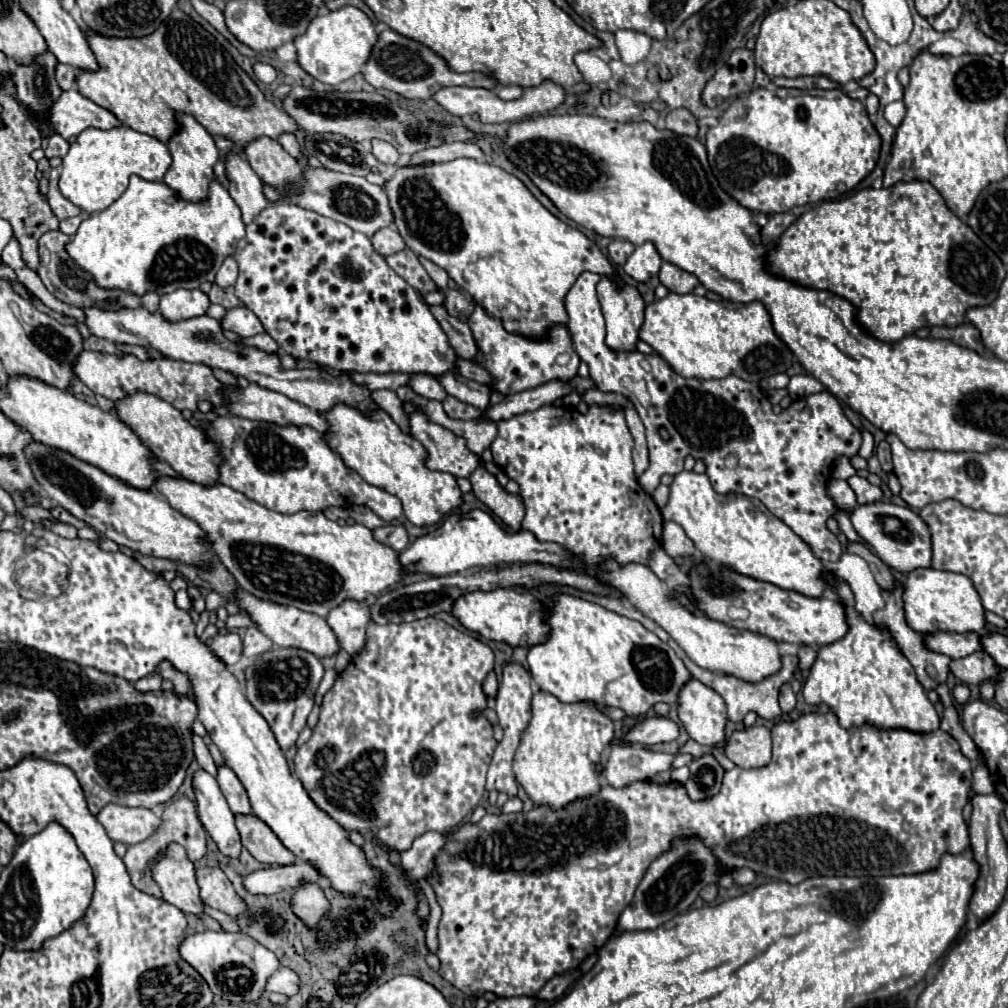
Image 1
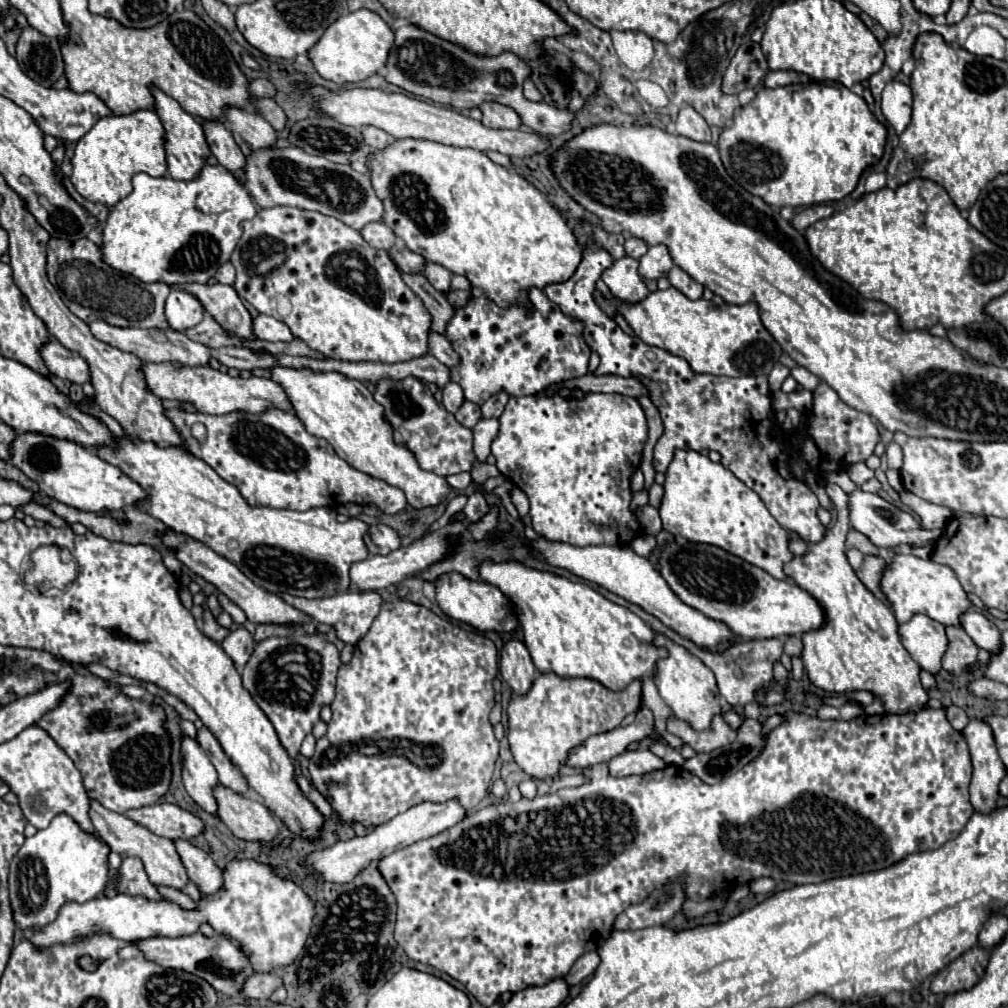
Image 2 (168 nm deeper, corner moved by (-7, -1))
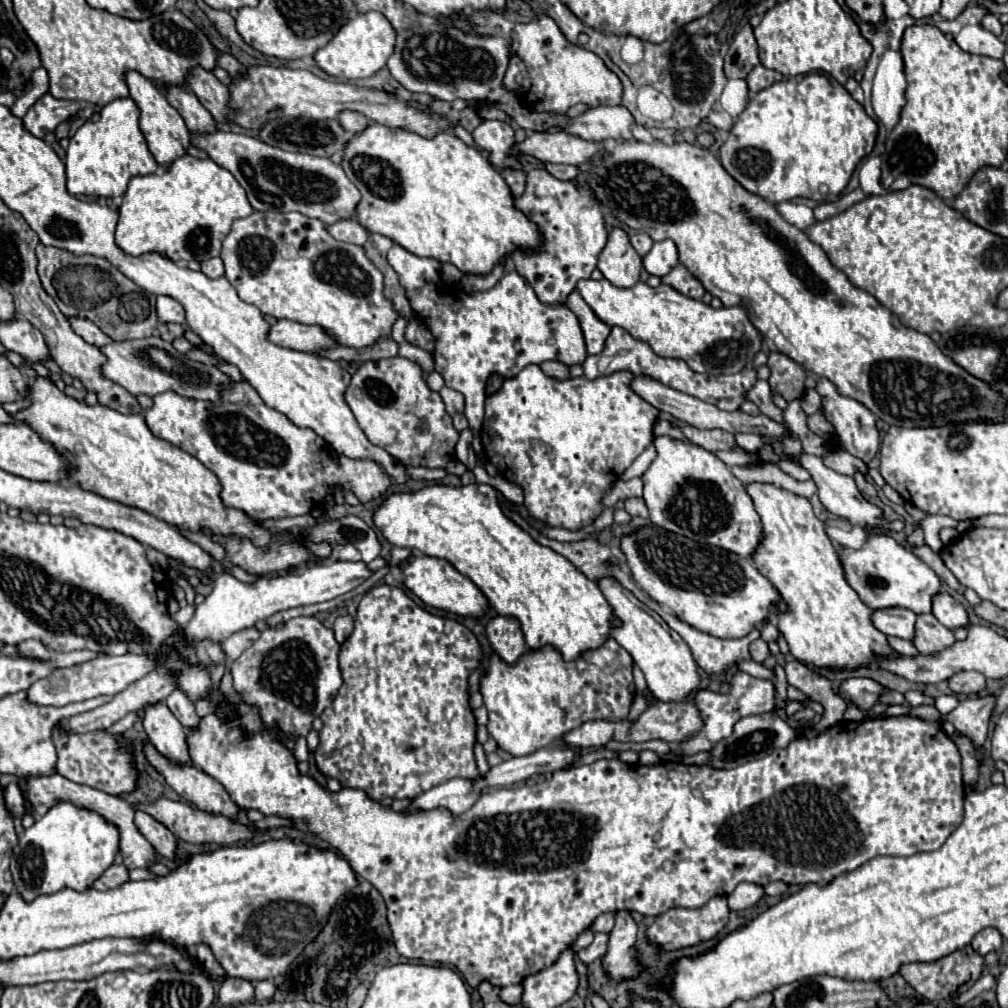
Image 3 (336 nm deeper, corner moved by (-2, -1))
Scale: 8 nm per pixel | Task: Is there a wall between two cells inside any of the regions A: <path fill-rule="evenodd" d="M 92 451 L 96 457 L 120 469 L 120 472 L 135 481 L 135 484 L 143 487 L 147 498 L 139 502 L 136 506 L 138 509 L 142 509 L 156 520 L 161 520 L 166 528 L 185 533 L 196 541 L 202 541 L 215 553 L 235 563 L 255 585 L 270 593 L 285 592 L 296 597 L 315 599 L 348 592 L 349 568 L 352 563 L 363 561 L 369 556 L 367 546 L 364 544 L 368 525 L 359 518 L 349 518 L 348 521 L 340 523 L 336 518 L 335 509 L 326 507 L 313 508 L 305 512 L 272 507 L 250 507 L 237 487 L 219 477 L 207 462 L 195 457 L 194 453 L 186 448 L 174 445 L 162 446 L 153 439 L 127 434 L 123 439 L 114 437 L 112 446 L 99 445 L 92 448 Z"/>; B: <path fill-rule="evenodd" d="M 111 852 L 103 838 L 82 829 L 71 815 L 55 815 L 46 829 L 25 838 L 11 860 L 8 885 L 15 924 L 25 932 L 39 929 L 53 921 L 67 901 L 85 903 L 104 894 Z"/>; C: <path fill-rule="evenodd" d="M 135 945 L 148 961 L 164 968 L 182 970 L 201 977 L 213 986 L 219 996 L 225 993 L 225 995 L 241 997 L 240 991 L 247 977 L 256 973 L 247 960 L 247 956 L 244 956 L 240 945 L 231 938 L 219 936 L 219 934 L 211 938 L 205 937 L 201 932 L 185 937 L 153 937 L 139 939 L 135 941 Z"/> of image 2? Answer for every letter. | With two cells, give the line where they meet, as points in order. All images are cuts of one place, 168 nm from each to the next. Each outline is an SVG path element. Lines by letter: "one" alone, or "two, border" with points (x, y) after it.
A: one
B: one
C: one

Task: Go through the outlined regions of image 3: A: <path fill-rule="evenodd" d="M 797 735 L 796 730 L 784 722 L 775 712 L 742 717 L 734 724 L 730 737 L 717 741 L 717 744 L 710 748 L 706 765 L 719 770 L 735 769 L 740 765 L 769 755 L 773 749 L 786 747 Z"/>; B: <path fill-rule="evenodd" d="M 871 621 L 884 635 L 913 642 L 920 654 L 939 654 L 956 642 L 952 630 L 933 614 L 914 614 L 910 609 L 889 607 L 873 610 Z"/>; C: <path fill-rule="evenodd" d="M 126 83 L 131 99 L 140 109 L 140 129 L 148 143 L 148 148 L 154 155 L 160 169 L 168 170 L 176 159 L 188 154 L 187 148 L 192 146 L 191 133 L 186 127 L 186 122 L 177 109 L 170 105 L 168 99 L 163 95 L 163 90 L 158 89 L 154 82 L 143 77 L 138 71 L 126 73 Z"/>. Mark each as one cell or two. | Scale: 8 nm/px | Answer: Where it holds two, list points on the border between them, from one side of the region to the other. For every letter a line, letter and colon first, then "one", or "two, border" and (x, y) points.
A: one
B: two, border (917, 614), (914, 621), (913, 642)
C: one

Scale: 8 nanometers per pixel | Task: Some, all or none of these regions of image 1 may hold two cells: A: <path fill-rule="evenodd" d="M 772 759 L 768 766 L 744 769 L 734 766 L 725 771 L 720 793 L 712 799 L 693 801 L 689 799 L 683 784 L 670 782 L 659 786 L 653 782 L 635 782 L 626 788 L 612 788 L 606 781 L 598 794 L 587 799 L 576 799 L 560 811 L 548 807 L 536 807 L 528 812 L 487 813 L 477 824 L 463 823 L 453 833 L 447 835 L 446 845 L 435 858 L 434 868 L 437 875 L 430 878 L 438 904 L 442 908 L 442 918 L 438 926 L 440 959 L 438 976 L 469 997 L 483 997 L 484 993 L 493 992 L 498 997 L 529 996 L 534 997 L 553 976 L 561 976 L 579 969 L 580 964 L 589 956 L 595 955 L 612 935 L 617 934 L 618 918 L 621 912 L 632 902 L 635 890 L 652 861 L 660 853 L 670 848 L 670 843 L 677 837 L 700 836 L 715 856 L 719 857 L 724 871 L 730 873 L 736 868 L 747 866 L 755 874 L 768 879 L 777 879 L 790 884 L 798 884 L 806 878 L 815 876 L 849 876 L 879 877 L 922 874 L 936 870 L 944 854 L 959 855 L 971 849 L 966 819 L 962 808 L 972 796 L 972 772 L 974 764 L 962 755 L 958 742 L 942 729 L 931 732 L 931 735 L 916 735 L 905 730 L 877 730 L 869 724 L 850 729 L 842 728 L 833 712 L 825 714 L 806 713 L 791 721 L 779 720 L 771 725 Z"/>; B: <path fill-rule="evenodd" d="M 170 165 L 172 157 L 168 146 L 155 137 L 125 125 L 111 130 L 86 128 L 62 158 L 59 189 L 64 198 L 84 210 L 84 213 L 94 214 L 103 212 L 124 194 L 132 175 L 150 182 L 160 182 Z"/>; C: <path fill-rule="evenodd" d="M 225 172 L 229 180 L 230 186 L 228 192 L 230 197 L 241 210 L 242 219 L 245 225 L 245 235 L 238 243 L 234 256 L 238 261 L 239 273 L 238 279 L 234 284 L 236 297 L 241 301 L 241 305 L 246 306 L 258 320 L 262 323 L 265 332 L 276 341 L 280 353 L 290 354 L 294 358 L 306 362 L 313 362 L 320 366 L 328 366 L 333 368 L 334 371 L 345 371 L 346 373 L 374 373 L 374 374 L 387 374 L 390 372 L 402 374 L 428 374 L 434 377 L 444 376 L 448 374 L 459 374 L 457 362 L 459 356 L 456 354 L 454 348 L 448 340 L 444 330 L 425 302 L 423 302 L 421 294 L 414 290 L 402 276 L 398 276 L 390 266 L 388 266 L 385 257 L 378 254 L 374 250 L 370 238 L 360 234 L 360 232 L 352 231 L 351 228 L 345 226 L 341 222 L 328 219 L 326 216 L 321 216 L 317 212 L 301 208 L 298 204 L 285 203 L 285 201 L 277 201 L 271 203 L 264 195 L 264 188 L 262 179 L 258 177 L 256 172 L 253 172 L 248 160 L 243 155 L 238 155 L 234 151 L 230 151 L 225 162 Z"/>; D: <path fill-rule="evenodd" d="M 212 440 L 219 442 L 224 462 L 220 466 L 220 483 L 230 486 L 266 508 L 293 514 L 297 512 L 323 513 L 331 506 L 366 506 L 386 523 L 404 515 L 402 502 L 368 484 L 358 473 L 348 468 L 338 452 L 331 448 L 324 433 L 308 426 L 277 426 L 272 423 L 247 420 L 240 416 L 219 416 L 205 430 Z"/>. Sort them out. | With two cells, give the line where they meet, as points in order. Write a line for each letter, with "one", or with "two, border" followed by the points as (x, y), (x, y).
A: one
B: one
C: two, border (270, 202), (252, 221), (245, 225)
D: one

